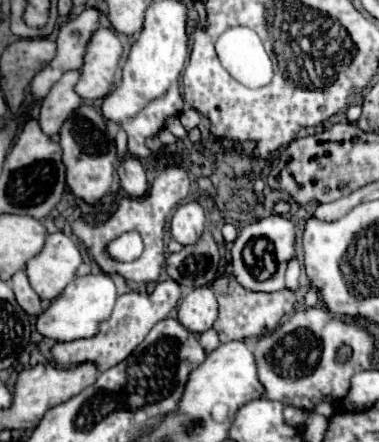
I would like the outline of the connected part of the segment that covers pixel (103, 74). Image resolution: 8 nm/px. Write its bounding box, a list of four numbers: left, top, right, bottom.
[76,27,122,99]

